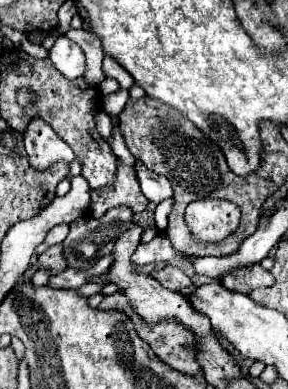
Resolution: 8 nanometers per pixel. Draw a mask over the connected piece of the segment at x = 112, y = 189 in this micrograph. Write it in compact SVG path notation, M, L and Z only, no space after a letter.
M119 160L115 180L99 190L91 190L91 206L89 212L93 218L101 218L109 208L127 204L133 212L143 212L149 204L149 200L143 196L139 188L137 174L131 166L123 164Z

